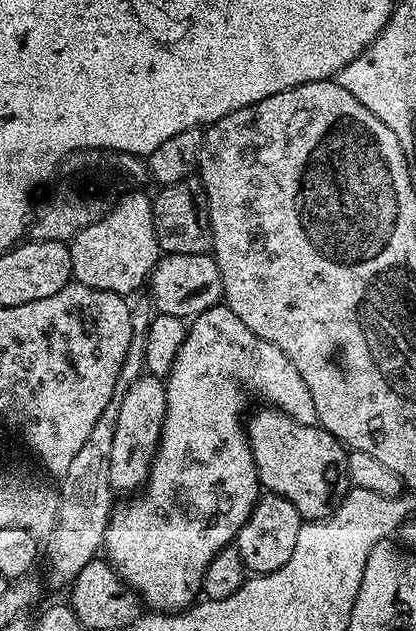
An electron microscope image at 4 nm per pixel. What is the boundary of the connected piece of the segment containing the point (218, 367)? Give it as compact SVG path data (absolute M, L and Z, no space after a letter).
M222 302L188 323L185 342L181 342L181 350L177 350L177 358L165 383L165 418L147 483L141 494L124 499L127 500L124 504L114 505L103 548L107 563L148 609L156 613L176 613L190 608L200 599L209 562L222 548L234 545L241 526L245 526L261 495L259 475L241 419L247 392L260 396L263 399L260 401L302 424L316 423L317 406L313 406L313 394L309 394L305 378L297 374L297 366L293 366L273 342L257 338L257 334L253 334L253 330L249 330L249 326L245 326L245 322L241 322L241 318L237 318L237 314Z

